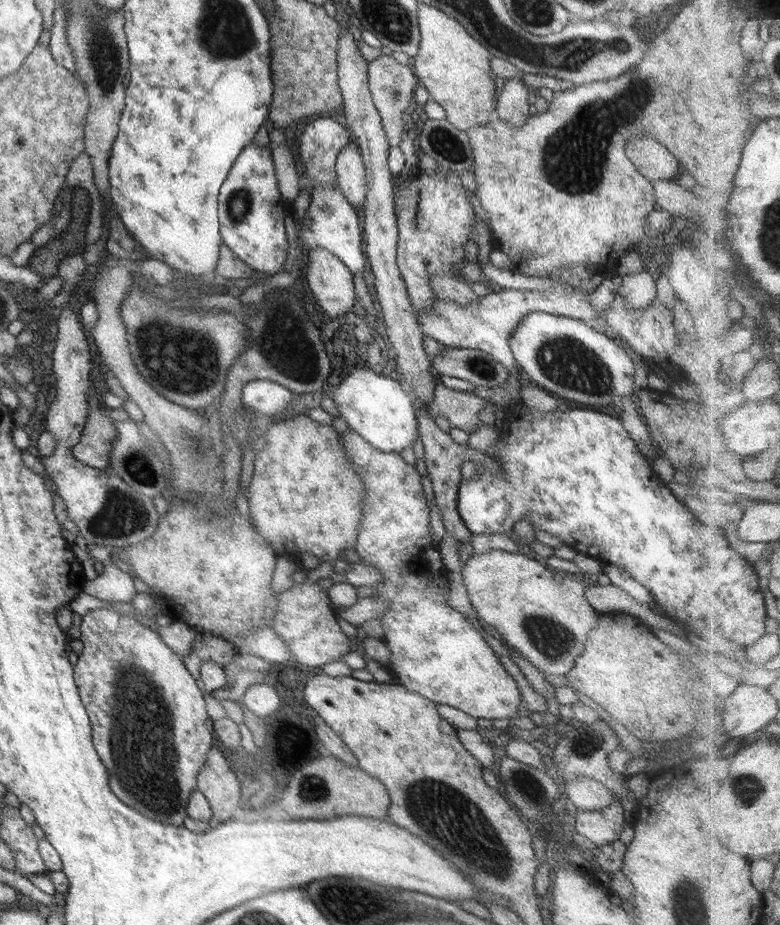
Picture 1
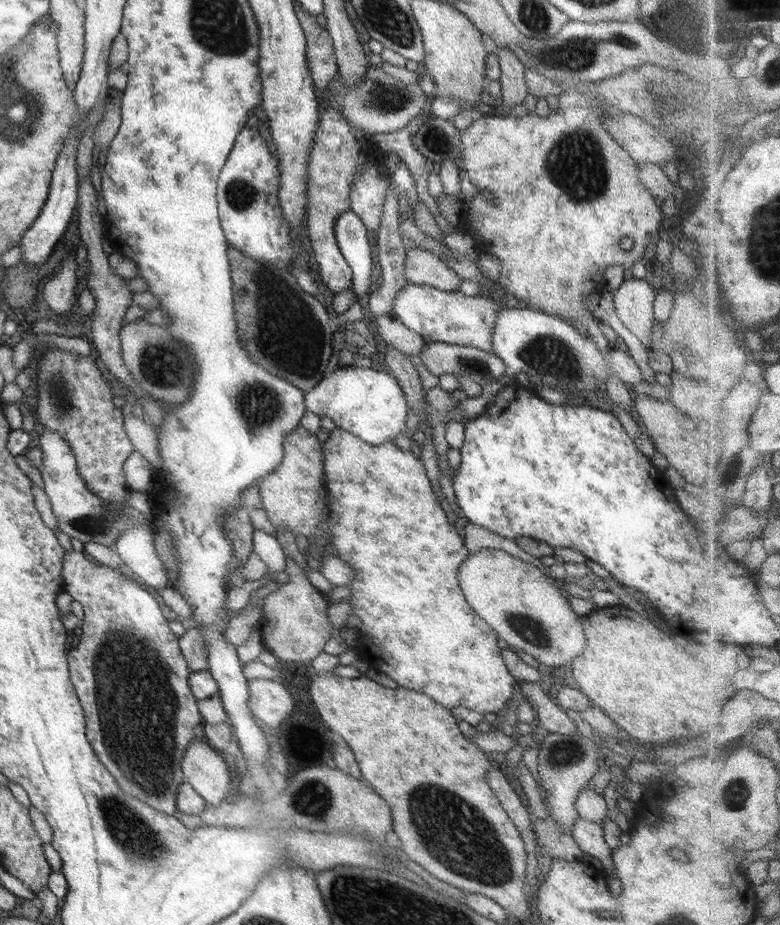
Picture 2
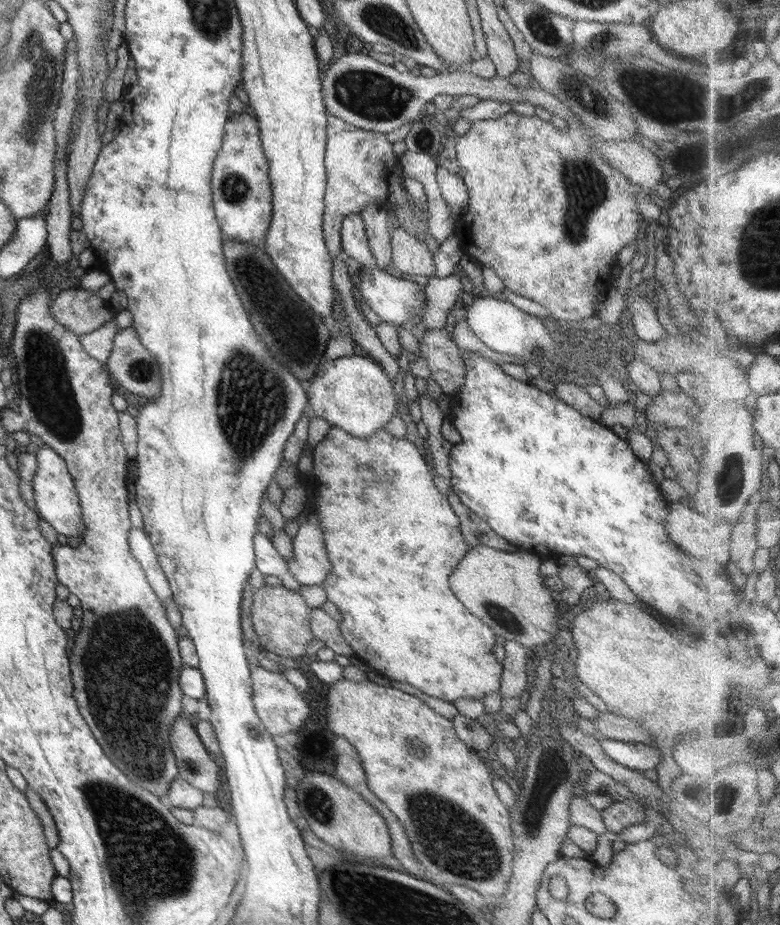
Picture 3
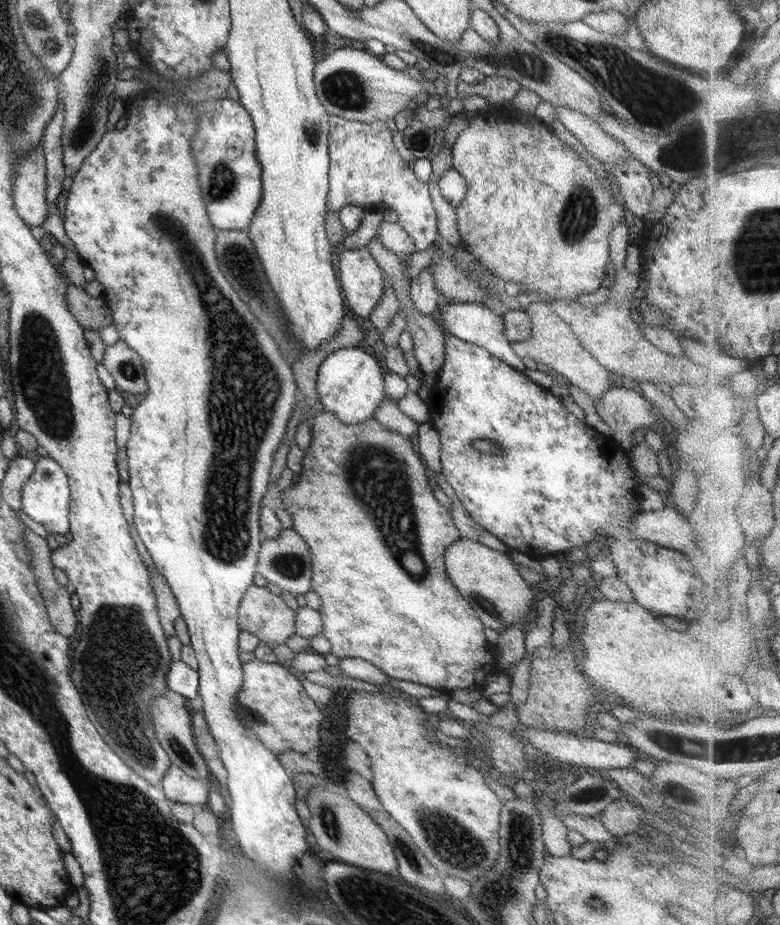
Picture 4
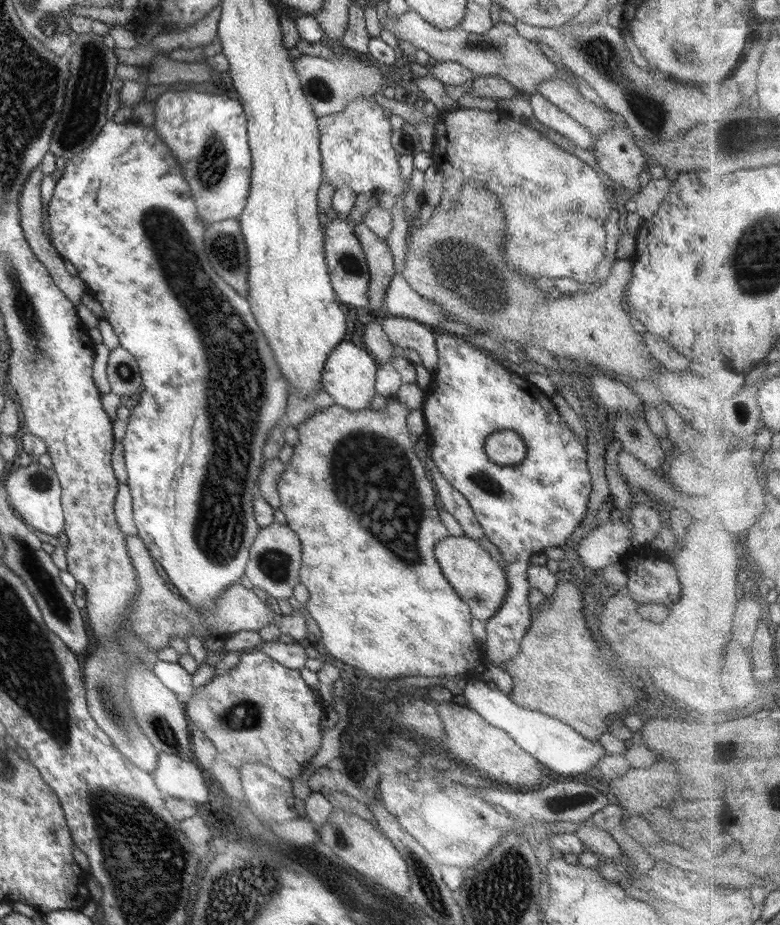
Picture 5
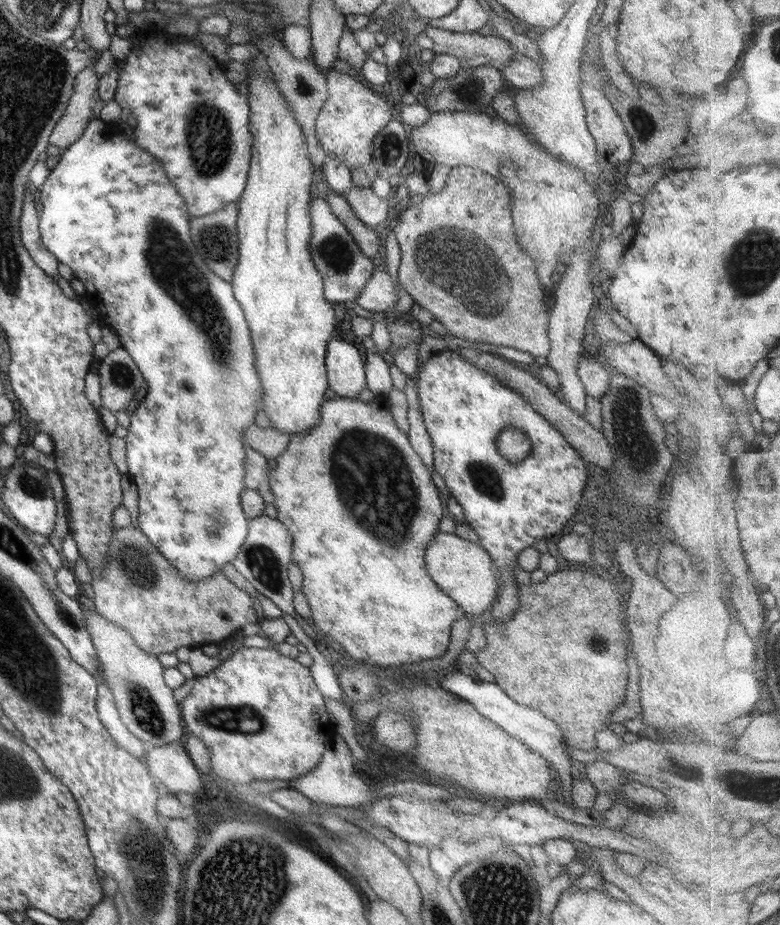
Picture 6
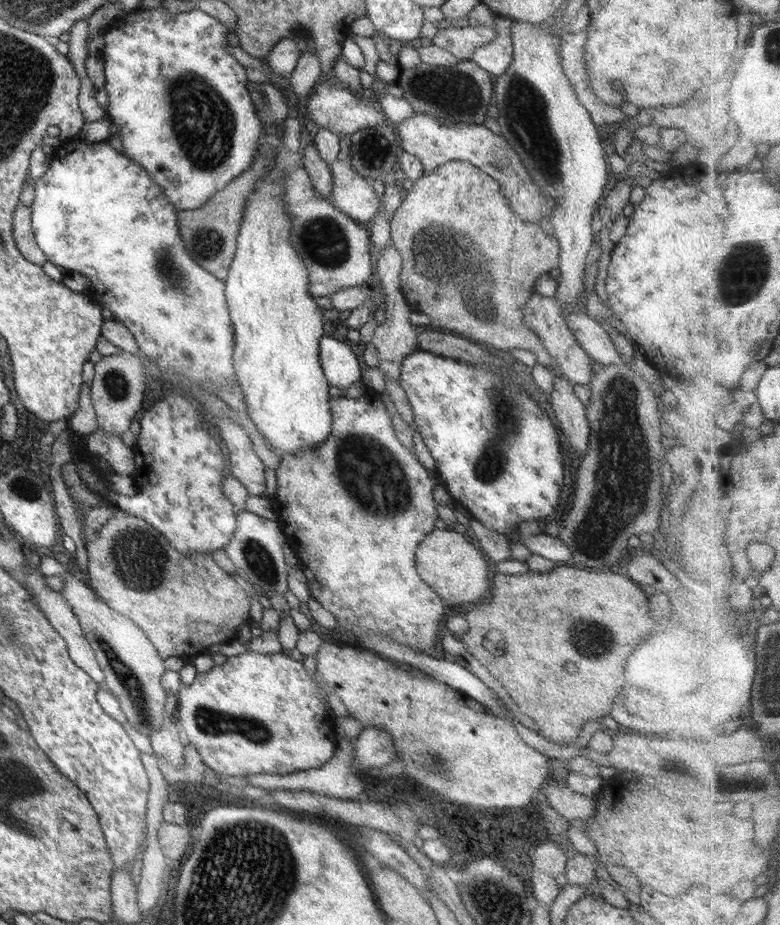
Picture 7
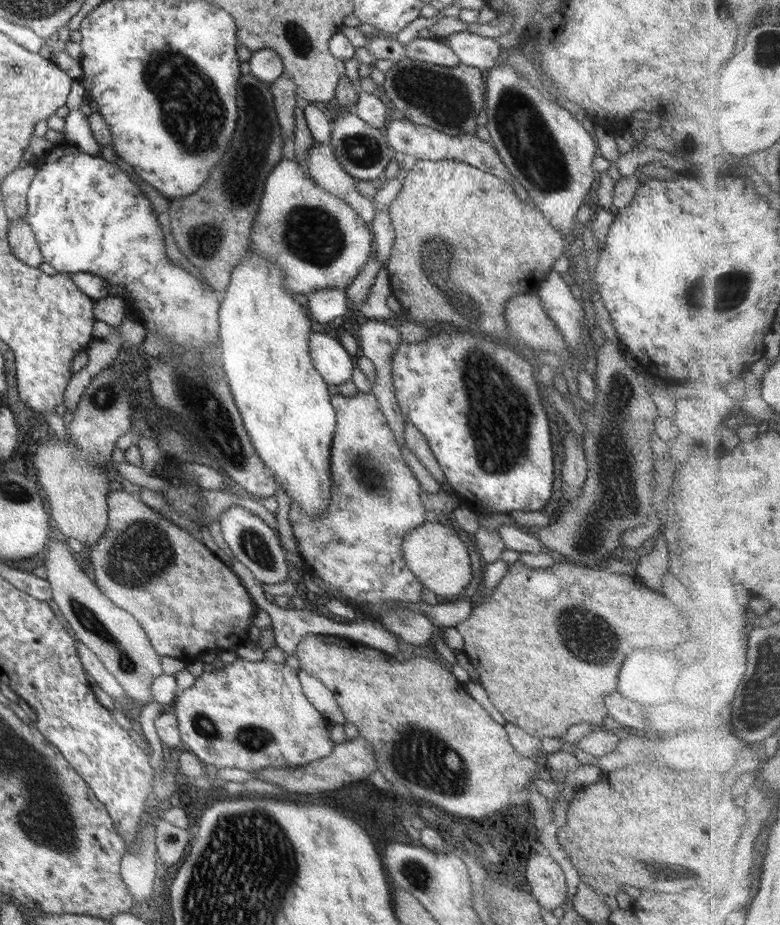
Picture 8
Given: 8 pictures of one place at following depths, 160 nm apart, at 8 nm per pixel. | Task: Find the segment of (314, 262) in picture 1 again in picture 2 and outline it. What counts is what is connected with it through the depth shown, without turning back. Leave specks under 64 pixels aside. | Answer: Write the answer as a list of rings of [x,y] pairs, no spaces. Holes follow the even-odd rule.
[[[328,106],[318,120],[306,162],[306,214],[305,224],[309,238],[313,260],[317,266],[317,276],[321,285],[335,295],[345,291],[352,285],[352,272],[345,263],[343,256],[337,249],[333,234],[334,220],[340,212],[346,211],[349,206],[349,191],[352,176],[358,168],[367,162],[363,154],[366,142],[357,144],[354,133],[347,126],[343,117]]]

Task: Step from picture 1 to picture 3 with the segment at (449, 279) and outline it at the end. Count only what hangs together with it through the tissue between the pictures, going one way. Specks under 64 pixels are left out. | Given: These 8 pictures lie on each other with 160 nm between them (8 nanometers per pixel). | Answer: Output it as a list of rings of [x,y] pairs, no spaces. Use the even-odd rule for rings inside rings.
[[[399,227],[391,230],[390,250],[397,276],[408,274],[426,276],[429,279],[435,276],[435,264],[431,260],[433,254],[425,244]]]

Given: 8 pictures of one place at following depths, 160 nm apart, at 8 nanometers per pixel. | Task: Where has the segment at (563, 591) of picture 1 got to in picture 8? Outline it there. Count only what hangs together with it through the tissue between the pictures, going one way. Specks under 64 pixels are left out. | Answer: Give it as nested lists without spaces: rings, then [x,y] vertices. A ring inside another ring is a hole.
[[[425,522],[409,532],[402,540],[402,555],[408,569],[418,578],[419,584],[443,598],[468,593],[471,583],[471,565],[468,559],[469,546],[463,537],[441,524]]]

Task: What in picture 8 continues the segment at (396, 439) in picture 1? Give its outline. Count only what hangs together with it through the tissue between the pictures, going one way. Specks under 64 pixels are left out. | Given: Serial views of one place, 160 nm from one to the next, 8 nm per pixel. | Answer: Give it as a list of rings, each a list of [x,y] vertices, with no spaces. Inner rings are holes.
[[[317,332],[310,333],[308,353],[317,374],[326,385],[338,387],[351,379],[353,362],[338,339]]]

